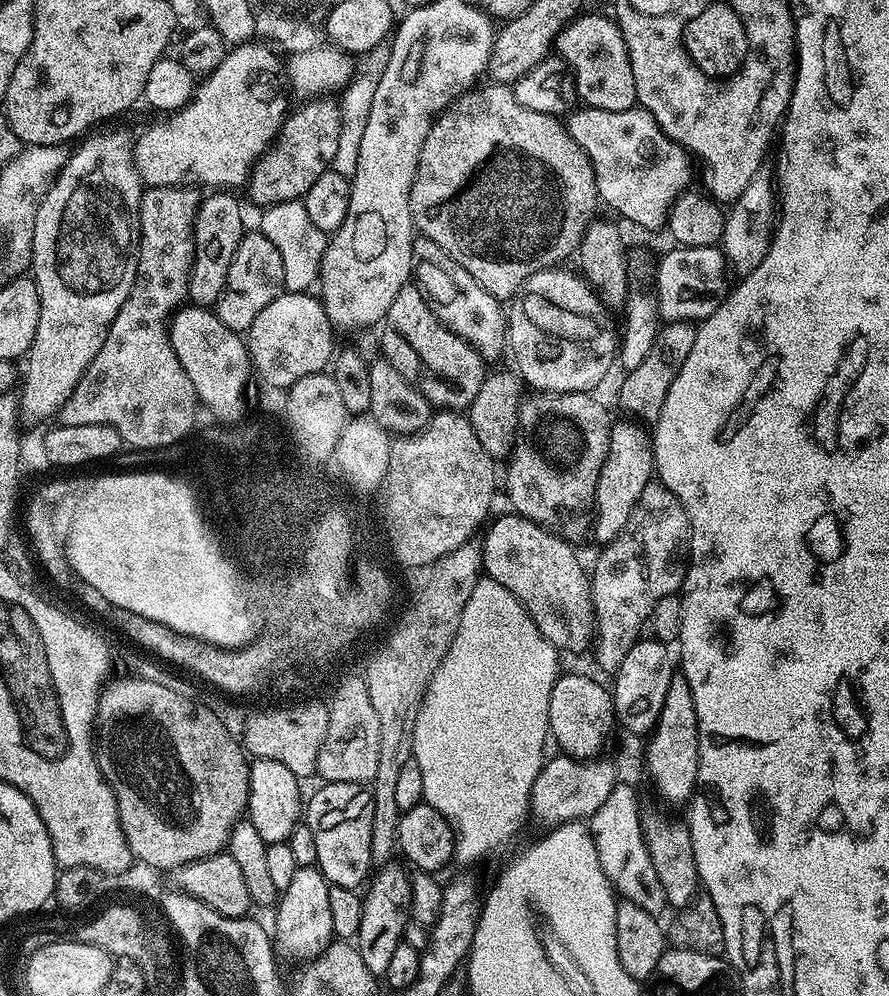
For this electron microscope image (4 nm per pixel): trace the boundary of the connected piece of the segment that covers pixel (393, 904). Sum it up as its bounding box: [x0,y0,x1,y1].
[356,862,411,976]

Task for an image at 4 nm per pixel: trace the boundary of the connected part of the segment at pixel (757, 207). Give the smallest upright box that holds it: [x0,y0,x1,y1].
[722,166,778,274]

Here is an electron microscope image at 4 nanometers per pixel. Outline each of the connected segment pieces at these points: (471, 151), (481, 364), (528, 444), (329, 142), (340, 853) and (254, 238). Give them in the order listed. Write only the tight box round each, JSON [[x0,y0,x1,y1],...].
[[410,83,597,302],[382,283,486,410],[507,392,610,542],[246,98,340,209],[306,782,374,889],[214,230,284,334]]

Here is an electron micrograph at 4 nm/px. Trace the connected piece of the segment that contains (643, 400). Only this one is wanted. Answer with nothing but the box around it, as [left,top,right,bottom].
[620,320,697,422]

